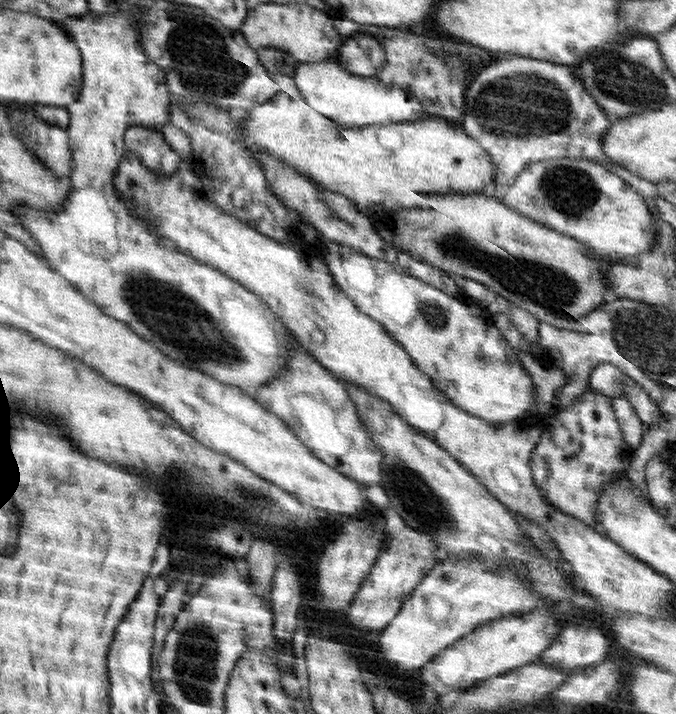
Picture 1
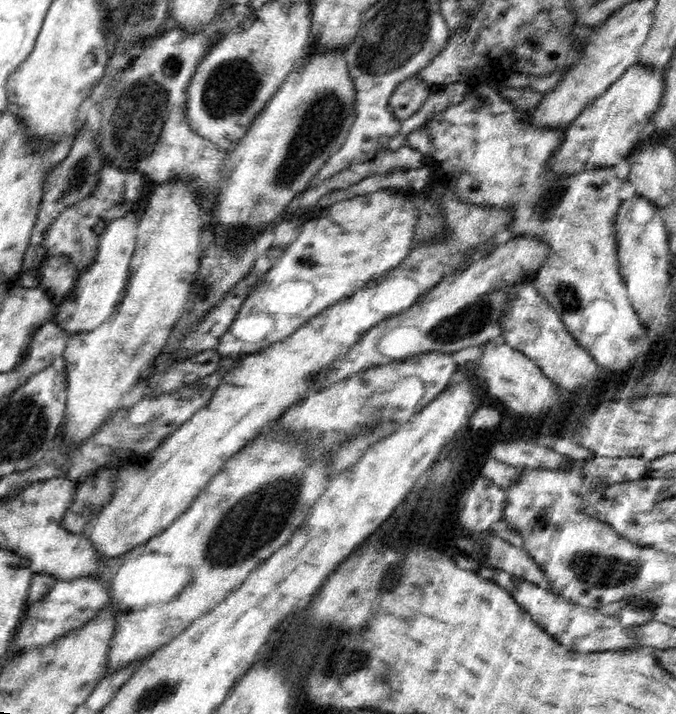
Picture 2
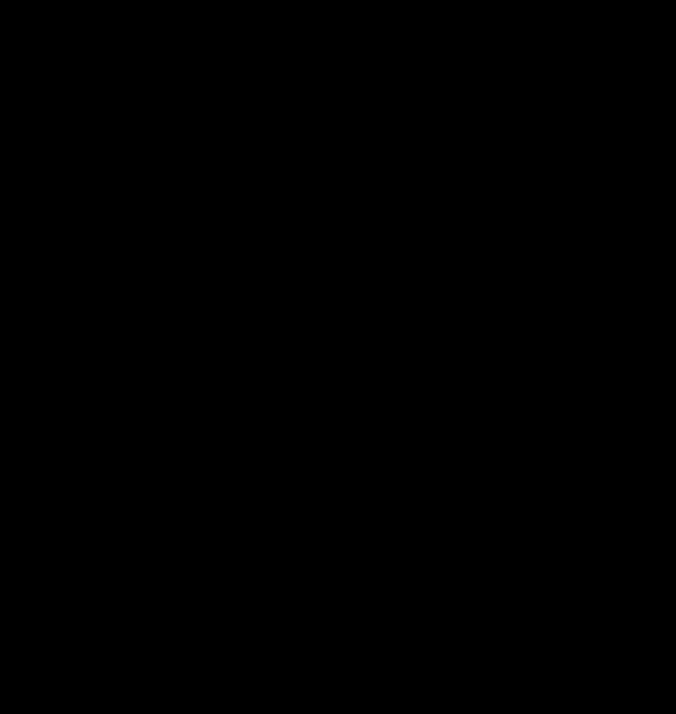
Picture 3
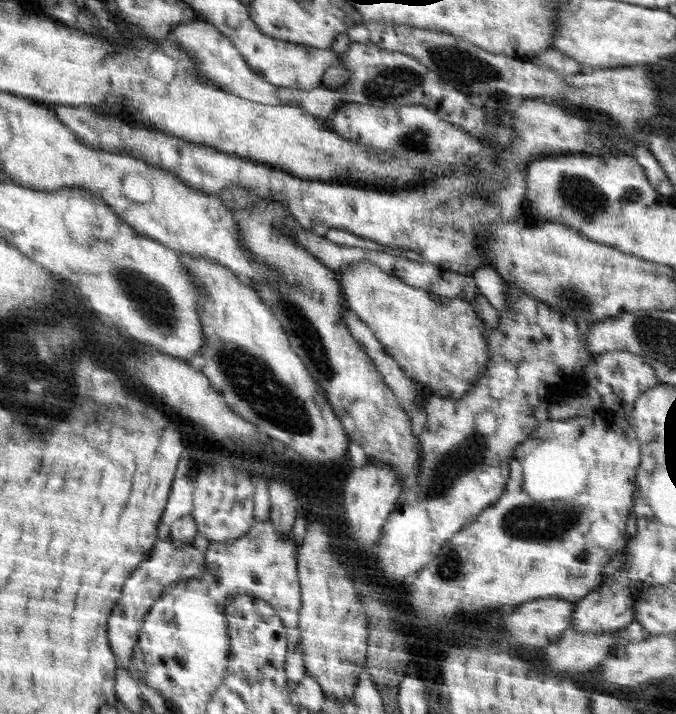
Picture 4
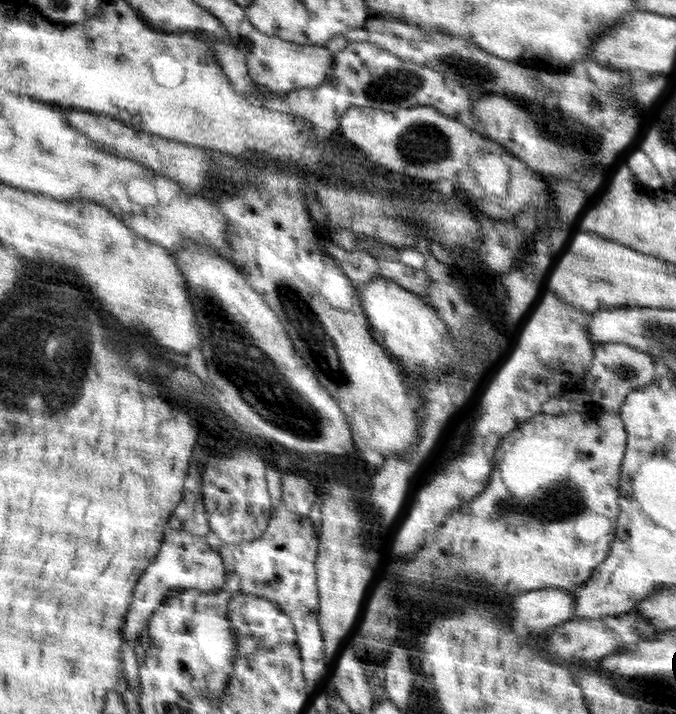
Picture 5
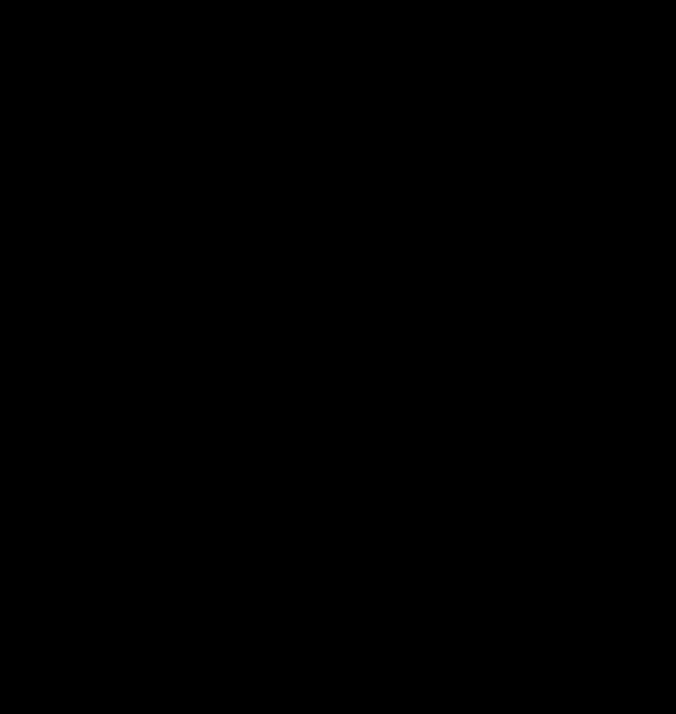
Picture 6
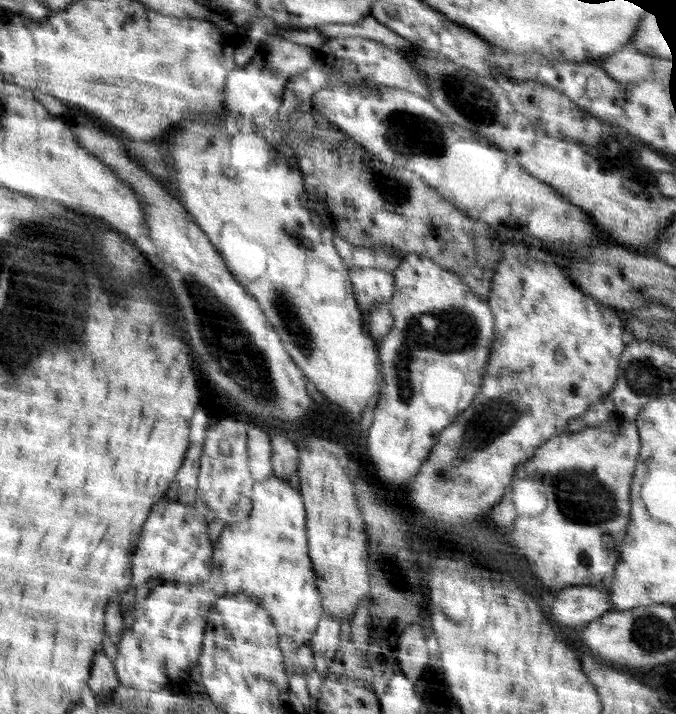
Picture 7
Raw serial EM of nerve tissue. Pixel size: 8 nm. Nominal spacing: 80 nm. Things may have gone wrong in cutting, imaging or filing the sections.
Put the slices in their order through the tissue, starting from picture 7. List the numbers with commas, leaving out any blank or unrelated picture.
7, 5, 4, 2, 1

